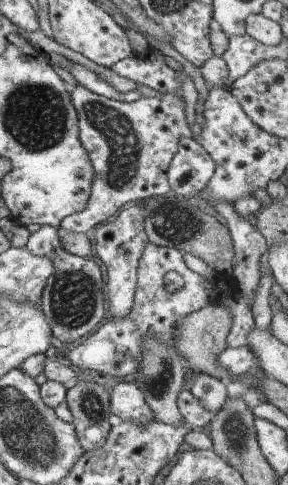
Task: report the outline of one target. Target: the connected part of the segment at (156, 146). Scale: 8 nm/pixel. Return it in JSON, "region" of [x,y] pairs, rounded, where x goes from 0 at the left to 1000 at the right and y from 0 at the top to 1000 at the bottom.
{"region":[[[288,177],[240,179],[243,202],[271,233],[271,268],[278,293],[313,324],[326,363],[313,404],[288,435],[233,445],[205,470],[233,478],[295,482],[316,468],[337,468],[385,452],[431,423],[486,421],[531,404],[590,402],[580,351],[608,324],[632,285],[656,285],[663,268],[642,243],[642,206],[611,190],[552,194],[521,202],[483,202],[465,210],[378,204],[309,188]]]}

